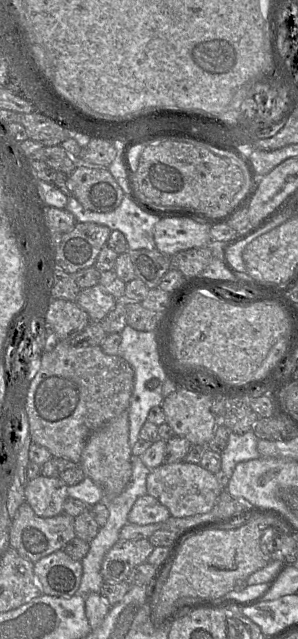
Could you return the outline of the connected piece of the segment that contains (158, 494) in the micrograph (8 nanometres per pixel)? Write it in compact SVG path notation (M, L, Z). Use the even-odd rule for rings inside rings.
M184 460L171 464L163 463L150 470L146 481L147 494L164 505L174 518L185 518L211 512L222 493L219 477L199 464L192 464Z

